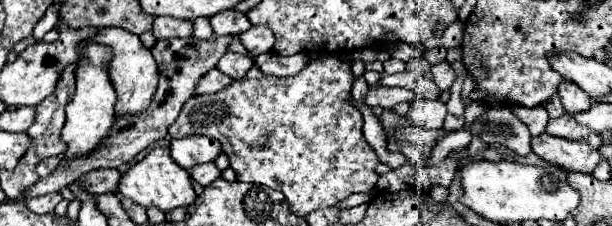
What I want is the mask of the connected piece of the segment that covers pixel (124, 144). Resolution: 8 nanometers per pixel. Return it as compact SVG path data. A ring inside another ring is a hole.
M190 36L188 40L180 40L180 38L158 40L152 46L152 56L156 58L156 62L160 66L160 82L158 82L158 90L156 90L148 110L138 114L138 116L116 118L116 124L112 126L110 134L102 140L102 144L96 152L74 160L72 164L68 164L68 168L58 166L54 170L54 174L48 176L48 178L40 178L28 190L28 198L48 194L48 192L58 192L60 188L68 186L70 182L78 180L78 176L82 176L90 170L120 168L122 164L128 164L136 154L146 150L150 144L156 144L156 140L166 138L168 136L168 126L178 118L182 106L190 100L190 96L196 94L194 88L200 82L200 78L204 76L204 72L216 68L216 64L220 62L220 58L226 54L228 46L232 44L232 40L234 40L234 36L212 36L210 40L200 40L200 38L194 38L194 36ZM162 64L164 64L164 68L162 68Z

